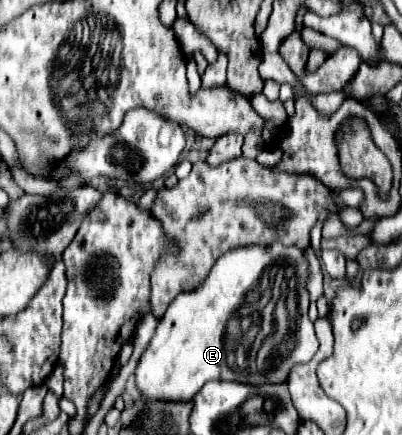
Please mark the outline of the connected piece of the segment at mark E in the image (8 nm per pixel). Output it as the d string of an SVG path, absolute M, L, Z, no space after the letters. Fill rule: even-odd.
M282 243L240 247L222 255L208 279L196 291L180 293L166 309L156 333L136 367L136 387L142 397L154 401L190 401L200 387L208 381L240 381L250 385L286 383L292 367L308 363L318 351L318 339L314 335L314 323L308 319L308 259L300 247L288 247ZM254 323L254 339L246 341L248 329Z

